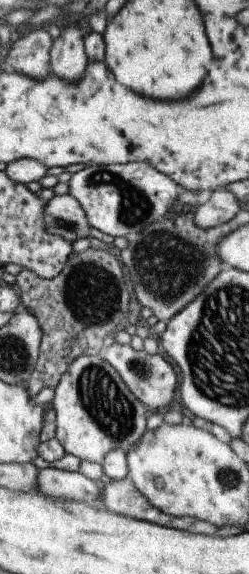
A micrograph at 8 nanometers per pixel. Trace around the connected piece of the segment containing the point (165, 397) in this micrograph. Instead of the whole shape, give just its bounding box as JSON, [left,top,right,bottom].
[101,342,175,412]

